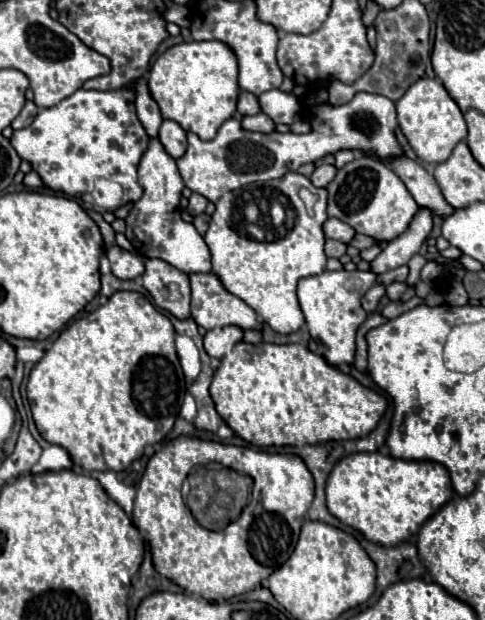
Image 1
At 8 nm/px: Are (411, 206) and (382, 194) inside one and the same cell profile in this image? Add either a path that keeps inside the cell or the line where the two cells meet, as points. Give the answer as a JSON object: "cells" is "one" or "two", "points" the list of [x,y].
{"cells":"one","points":[[401,197]]}

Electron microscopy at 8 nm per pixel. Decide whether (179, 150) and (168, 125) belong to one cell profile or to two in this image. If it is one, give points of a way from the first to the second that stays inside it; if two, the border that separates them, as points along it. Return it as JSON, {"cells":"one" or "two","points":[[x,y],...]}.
{"cells":"one","points":[[166,138]]}

